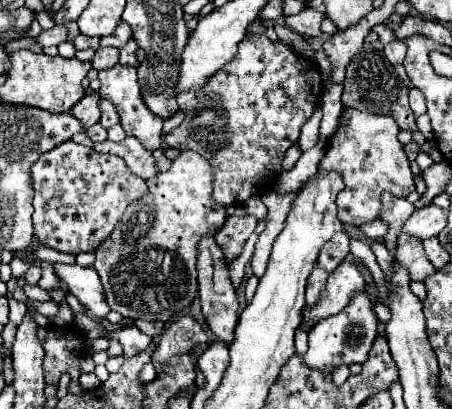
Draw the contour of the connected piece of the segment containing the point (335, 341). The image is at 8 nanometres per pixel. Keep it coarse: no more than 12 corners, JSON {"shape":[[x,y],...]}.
{"shape":[[367,293],[309,331],[307,367],[365,363],[377,337]]}

